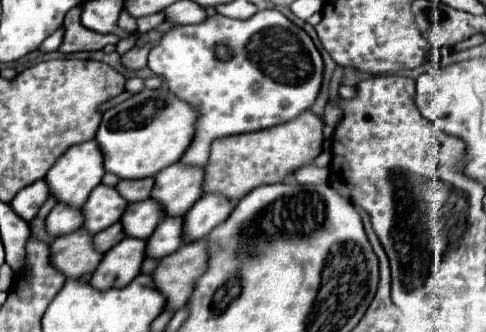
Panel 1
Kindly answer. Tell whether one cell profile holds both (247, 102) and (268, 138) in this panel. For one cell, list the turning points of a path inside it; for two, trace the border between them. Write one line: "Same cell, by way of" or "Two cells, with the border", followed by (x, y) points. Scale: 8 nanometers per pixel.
Two cells, with the border (210, 147), (214, 140), (221, 137), (270, 129), (275, 127), (275, 125), (279, 126), (287, 123), (287, 121), (296, 120), (297, 117), (311, 110)

